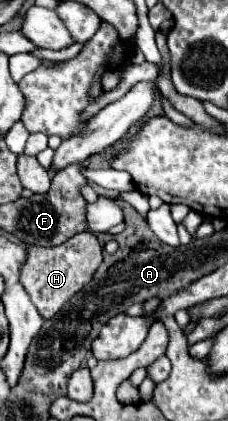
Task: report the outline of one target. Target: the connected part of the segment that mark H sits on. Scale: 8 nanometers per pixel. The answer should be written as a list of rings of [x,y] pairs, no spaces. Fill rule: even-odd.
[[[87,231],[73,235],[59,247],[27,247],[27,261],[21,271],[21,283],[43,319],[51,319],[71,295],[75,295],[83,285],[89,283],[91,275],[103,261],[101,253],[103,251],[97,237]]]

